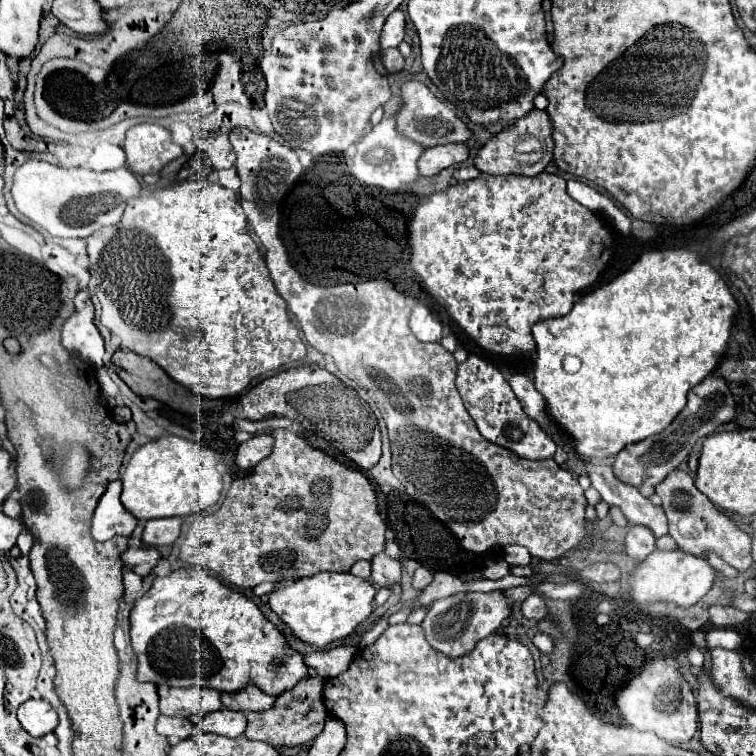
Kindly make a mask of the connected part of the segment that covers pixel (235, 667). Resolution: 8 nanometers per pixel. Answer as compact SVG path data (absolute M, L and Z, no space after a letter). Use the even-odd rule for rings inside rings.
M182 567L172 571L168 577L156 577L154 585L150 587L148 593L144 593L136 603L134 609L130 613L130 637L132 637L132 647L134 653L138 657L138 681L152 681L156 685L166 685L166 687L192 687L192 685L200 685L200 687L212 687L218 691L236 691L242 689L248 683L256 683L260 689L264 689L268 695L280 695L282 691L290 689L292 685L296 685L300 679L304 679L308 675L308 669L302 661L302 655L296 653L294 649L286 647L286 639L284 635L262 615L262 611L256 607L256 603L252 599L248 599L246 595L242 595L238 589L222 583L220 579L216 579L214 575L210 575L208 571L204 571L202 567ZM274 659L282 659L280 665L274 663Z

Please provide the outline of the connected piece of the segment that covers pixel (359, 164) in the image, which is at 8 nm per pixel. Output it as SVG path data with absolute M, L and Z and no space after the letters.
M384 117L378 125L374 125L364 139L358 143L358 151L352 159L350 175L356 177L362 185L374 185L386 191L400 191L418 179L418 159L424 153L424 147L416 141L410 141L402 133L396 131L396 117Z

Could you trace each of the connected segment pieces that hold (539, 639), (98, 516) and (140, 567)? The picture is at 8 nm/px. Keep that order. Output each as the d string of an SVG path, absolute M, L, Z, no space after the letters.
M538 633L538 635L534 637L534 645L538 647L538 651L540 651L542 655L554 651L554 639L552 639L550 635L544 635L544 633Z
M112 481L106 493L100 497L92 519L92 537L96 541L108 541L116 535L130 537L134 527L138 525L138 519L130 515L120 503L120 493L122 493L122 483Z
M128 547L120 559L130 571L140 577L146 577L156 567L160 553L154 547Z

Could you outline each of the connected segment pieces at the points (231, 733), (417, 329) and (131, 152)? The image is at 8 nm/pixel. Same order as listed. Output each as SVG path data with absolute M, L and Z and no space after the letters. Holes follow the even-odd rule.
M218 709L216 713L208 713L202 719L202 729L206 733L220 733L226 737L240 737L246 729L246 715L236 713L232 709Z
M416 305L412 309L410 329L422 343L436 343L442 339L442 325L426 305Z
M138 123L126 133L124 141L124 151L126 151L126 165L132 173L136 175L146 175L146 173L160 173L170 161L182 157L182 147L172 141L172 135L168 129L158 127L156 123ZM140 165L146 165L146 169L140 169Z

